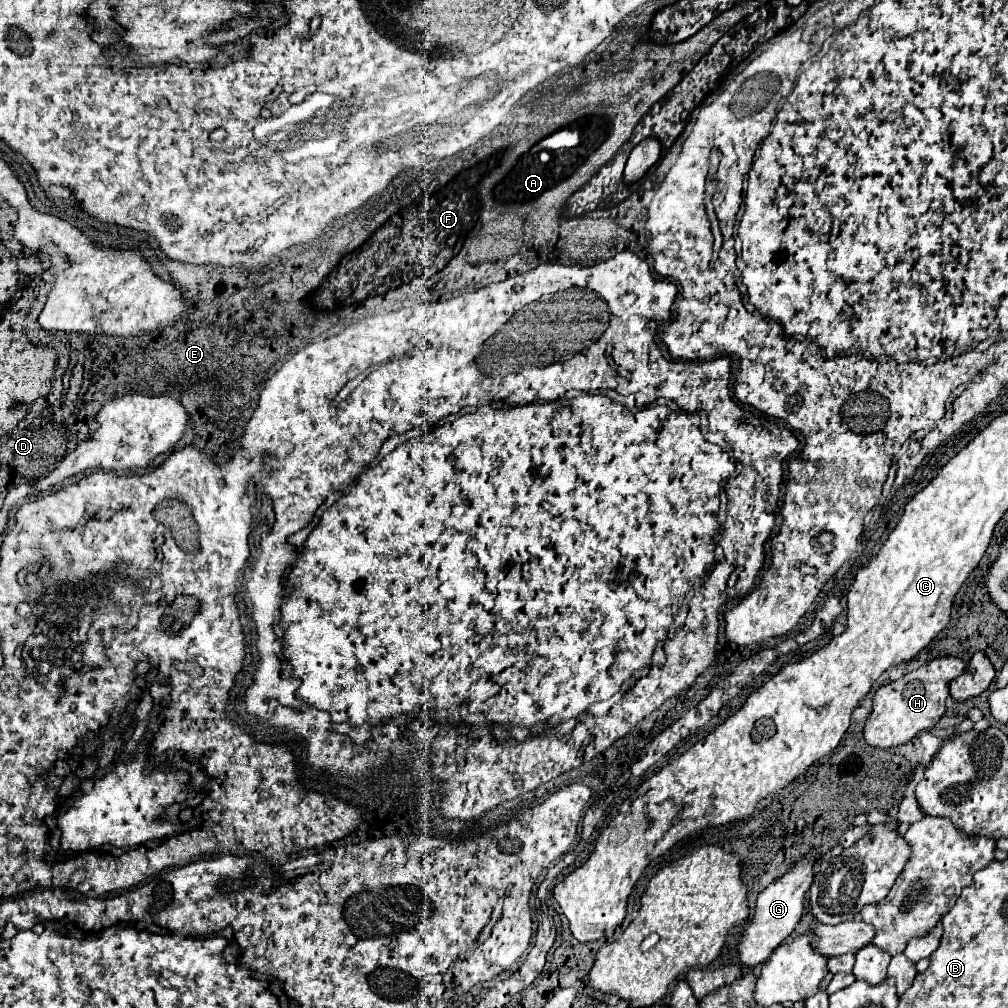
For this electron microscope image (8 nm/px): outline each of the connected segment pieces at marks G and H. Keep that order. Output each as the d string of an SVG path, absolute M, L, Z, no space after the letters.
M813 860L799 862L785 876L781 876L777 882L769 884L759 894L753 920L749 920L739 932L741 938L739 938L739 944L737 944L737 956L739 956L739 962L741 962L743 968L751 970L759 964L765 964L769 960L769 956L773 954L773 950L795 930L795 924L803 916L805 892L809 890L809 886L813 882L813 866L815 866Z
M945 656L945 658L935 658L923 664L921 668L905 674L903 678L881 686L873 696L873 710L863 728L865 742L873 748L893 748L907 744L919 732L933 728L945 712L949 682L957 678L963 670L965 664L959 658Z

